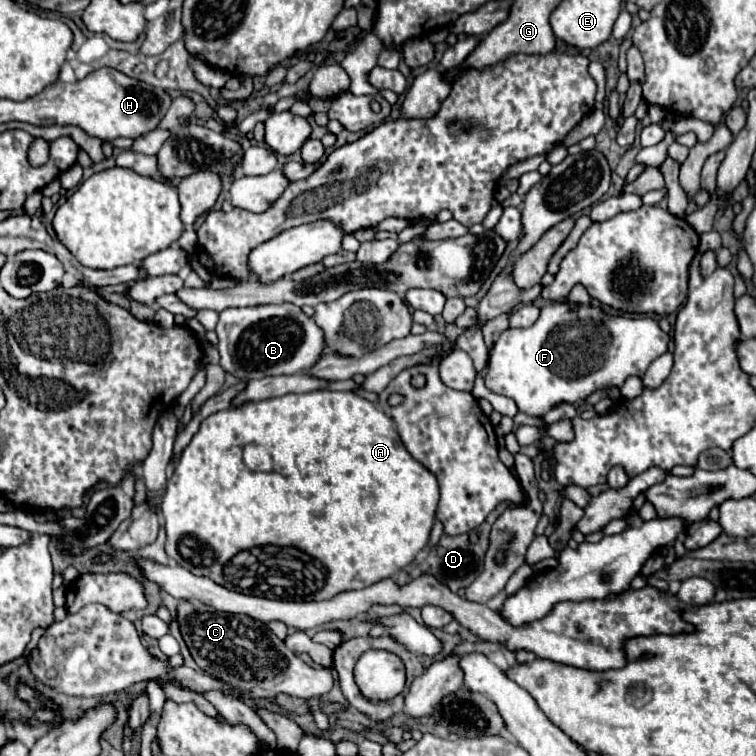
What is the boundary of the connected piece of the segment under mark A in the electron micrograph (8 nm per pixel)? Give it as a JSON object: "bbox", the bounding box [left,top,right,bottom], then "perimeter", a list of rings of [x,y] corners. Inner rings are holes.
{"bbox":[161,390,439,602],"perimeter":[[[337,390],[285,394],[221,410],[207,416],[201,422],[199,432],[181,452],[181,458],[175,464],[175,472],[167,482],[167,492],[161,502],[161,512],[167,530],[165,552],[169,558],[177,560],[177,564],[187,568],[189,572],[197,576],[209,576],[213,582],[229,590],[263,598],[293,600],[293,602],[329,600],[345,590],[367,588],[409,566],[429,540],[429,532],[435,522],[437,502],[439,502],[439,484],[435,474],[407,452],[407,448],[399,438],[393,418],[387,416],[383,410],[379,410],[373,402],[361,398],[355,392],[337,392]]]}

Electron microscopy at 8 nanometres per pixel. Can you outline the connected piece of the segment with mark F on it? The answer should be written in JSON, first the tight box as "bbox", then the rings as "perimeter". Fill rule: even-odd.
{"bbox":[485,298,669,418],"perimeter":[[[594,298],[591,299],[591,305],[592,306],[583,306],[583,304],[573,304],[573,302],[549,302],[549,304],[541,306],[541,314],[539,314],[537,322],[531,324],[529,328],[509,328],[509,330],[505,330],[505,332],[499,336],[499,340],[493,344],[493,348],[489,350],[489,362],[487,362],[487,364],[489,364],[489,370],[487,370],[487,374],[485,374],[485,386],[487,386],[491,392],[495,392],[495,394],[503,394],[503,396],[509,396],[511,400],[515,400],[519,412],[523,412],[523,414],[527,414],[527,416],[537,416],[537,418],[539,418],[539,416],[547,414],[547,412],[549,412],[555,404],[559,404],[559,402],[579,402],[579,400],[585,400],[585,398],[587,398],[589,394],[593,394],[595,390],[607,388],[607,386],[617,386],[617,388],[619,388],[619,386],[623,386],[625,378],[627,378],[627,376],[633,376],[633,374],[643,378],[643,376],[645,376],[645,370],[649,368],[649,364],[651,364],[655,358],[659,358],[663,352],[667,352],[669,336],[667,336],[667,334],[659,328],[659,324],[657,324],[657,319],[662,316],[656,314],[630,314],[610,306],[602,305]]]}

